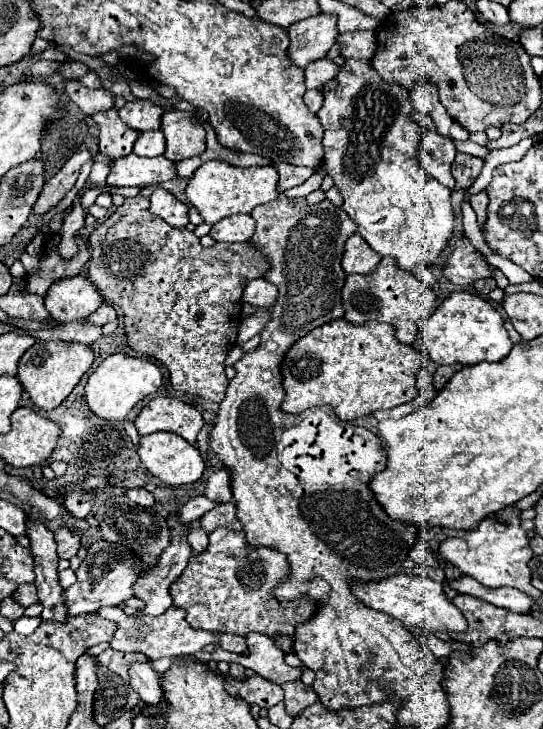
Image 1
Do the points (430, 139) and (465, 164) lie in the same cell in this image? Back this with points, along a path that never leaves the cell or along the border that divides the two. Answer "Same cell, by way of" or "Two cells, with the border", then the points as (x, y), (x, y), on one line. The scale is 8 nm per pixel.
Two cells, with the border (455, 190), (456, 179), (452, 174), (452, 164), (454, 163), (457, 151)

